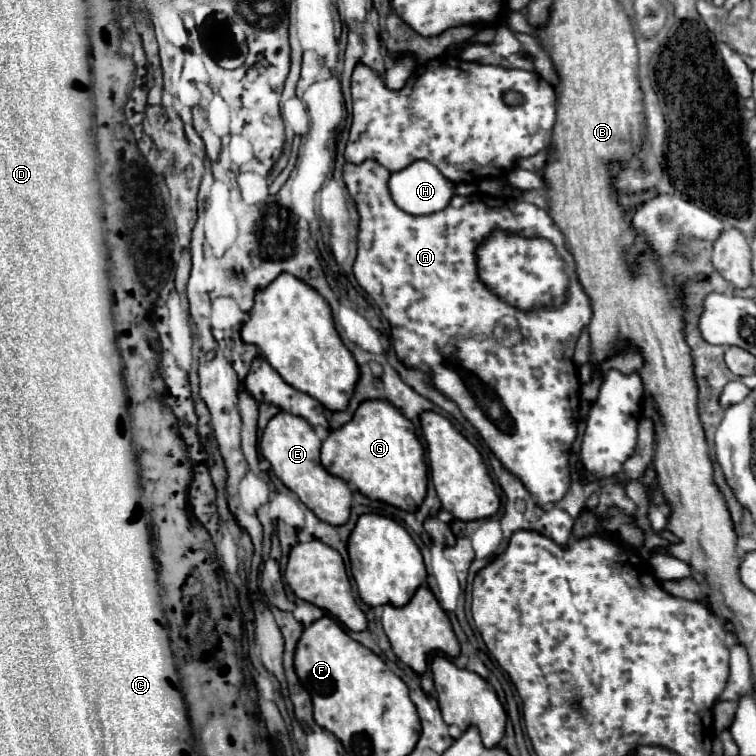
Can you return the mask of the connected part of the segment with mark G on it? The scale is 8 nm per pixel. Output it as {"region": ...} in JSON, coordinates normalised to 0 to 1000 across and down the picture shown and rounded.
{"region":[[[485,529],[472,540],[472,545],[462,561],[435,571],[435,577],[425,593],[425,614],[438,630],[446,630],[446,632],[467,640],[480,656],[485,656],[491,661],[512,664],[536,677],[552,677],[565,653],[566,616],[562,616],[560,590],[549,577],[549,563],[515,532]]]}

